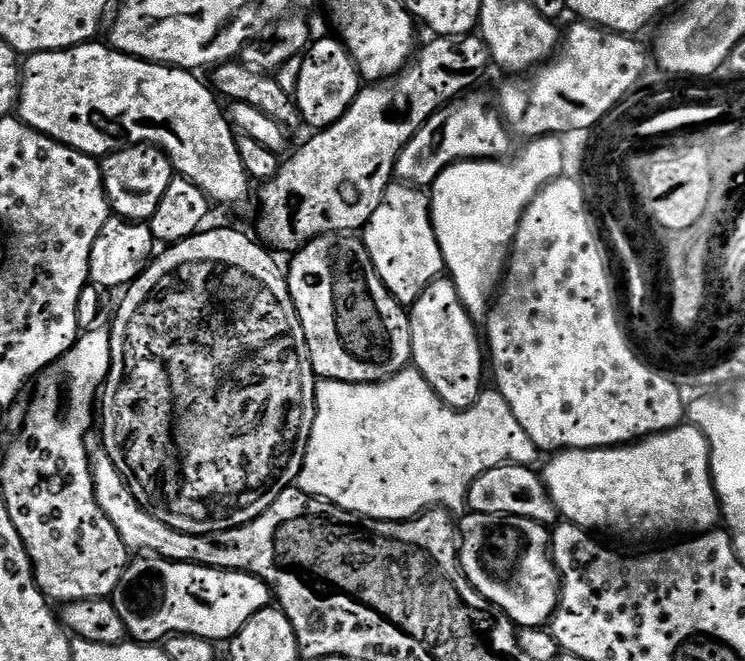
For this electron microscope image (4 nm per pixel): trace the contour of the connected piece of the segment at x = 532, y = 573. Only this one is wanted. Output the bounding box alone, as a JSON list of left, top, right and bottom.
[458,512,560,629]

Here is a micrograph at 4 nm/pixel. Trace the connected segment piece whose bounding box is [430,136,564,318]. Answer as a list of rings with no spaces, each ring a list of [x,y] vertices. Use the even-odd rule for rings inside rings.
[[[554,136],[527,141],[514,158],[462,160],[438,174],[430,189],[432,225],[444,255],[447,275],[473,318],[487,317],[502,283],[512,240],[522,214],[545,184],[559,180],[563,172],[563,148]]]

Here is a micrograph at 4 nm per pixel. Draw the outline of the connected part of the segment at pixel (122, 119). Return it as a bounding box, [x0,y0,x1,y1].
[18,42,250,204]

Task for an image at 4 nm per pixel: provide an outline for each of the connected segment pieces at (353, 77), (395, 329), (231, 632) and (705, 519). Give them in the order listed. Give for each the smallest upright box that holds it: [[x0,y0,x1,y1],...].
[[294,38,362,130],[286,232,412,384],[111,555,273,645],[542,422,722,536]]

